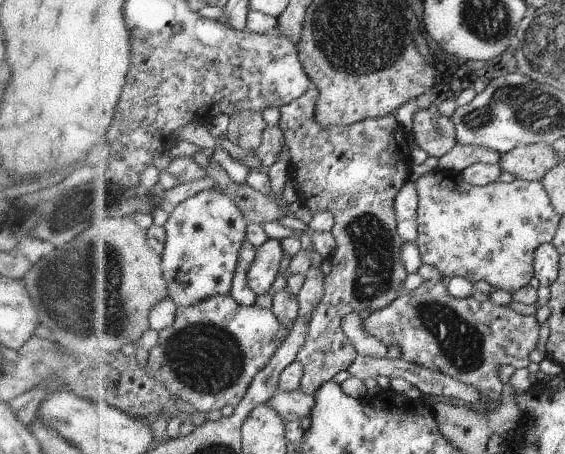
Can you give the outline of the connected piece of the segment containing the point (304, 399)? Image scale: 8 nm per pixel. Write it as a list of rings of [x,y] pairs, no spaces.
[[[291,390],[291,392],[280,392],[271,398],[270,407],[274,408],[286,422],[301,420],[305,416],[312,416],[316,405],[316,396],[308,395],[306,392]]]

